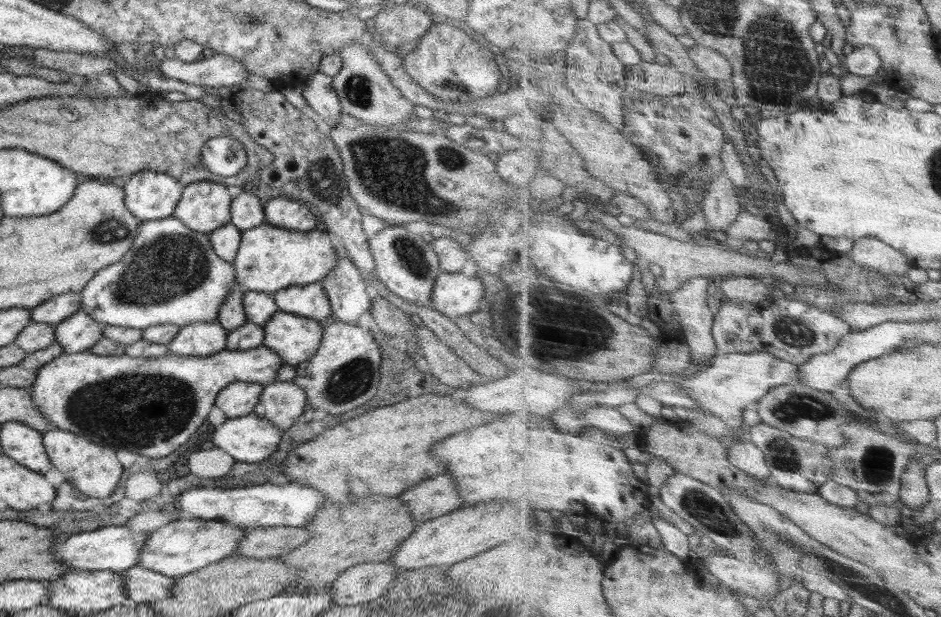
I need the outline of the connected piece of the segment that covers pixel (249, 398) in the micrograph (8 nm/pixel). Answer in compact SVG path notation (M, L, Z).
M234 382L228 384L216 396L215 405L226 414L226 418L248 416L254 412L262 395L262 384L254 382Z

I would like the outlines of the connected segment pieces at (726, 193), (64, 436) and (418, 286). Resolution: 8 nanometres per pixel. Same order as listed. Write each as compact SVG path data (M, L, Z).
M721 172L710 185L705 204L707 205L704 210L705 225L711 226L716 231L728 232L728 228L744 211L743 203L739 202L739 197L735 194L732 177Z
M49 428L43 433L43 445L52 468L58 469L73 488L89 498L106 498L116 488L123 467L116 460L116 452L82 438L72 432Z
M392 224L368 240L368 247L374 259L375 272L390 292L400 296L408 304L430 306L434 282L442 272L438 255L431 243L424 241L421 235L406 230L403 225Z

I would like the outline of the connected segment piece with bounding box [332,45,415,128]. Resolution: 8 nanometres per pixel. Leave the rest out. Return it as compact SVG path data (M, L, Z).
M349 45L346 49L337 52L343 64L340 72L333 77L333 87L338 94L338 100L345 114L359 119L365 125L374 125L391 128L400 126L411 119L415 104L402 93L390 80L388 74L368 55L368 52L359 45Z

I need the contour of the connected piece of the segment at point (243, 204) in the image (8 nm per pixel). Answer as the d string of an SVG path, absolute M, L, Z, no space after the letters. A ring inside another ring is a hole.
M242 192L232 199L230 212L231 223L241 231L265 222L265 210L260 198L248 192Z

